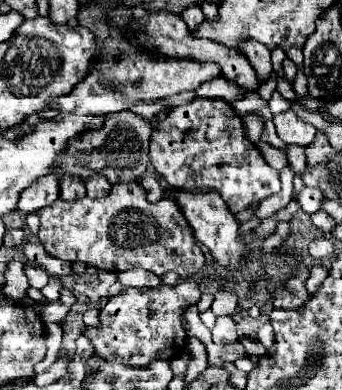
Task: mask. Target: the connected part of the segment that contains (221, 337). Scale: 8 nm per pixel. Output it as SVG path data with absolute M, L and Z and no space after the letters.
M229 316L217 318L215 328L211 332L213 332L213 342L215 344L235 344L239 340L237 330L235 330L235 322Z

